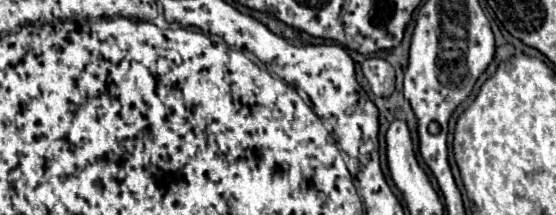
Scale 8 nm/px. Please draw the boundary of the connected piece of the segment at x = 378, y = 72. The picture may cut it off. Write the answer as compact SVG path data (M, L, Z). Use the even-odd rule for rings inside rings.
M366 58L362 64L362 72L368 78L374 96L388 98L394 92L396 72L394 68L382 58Z

